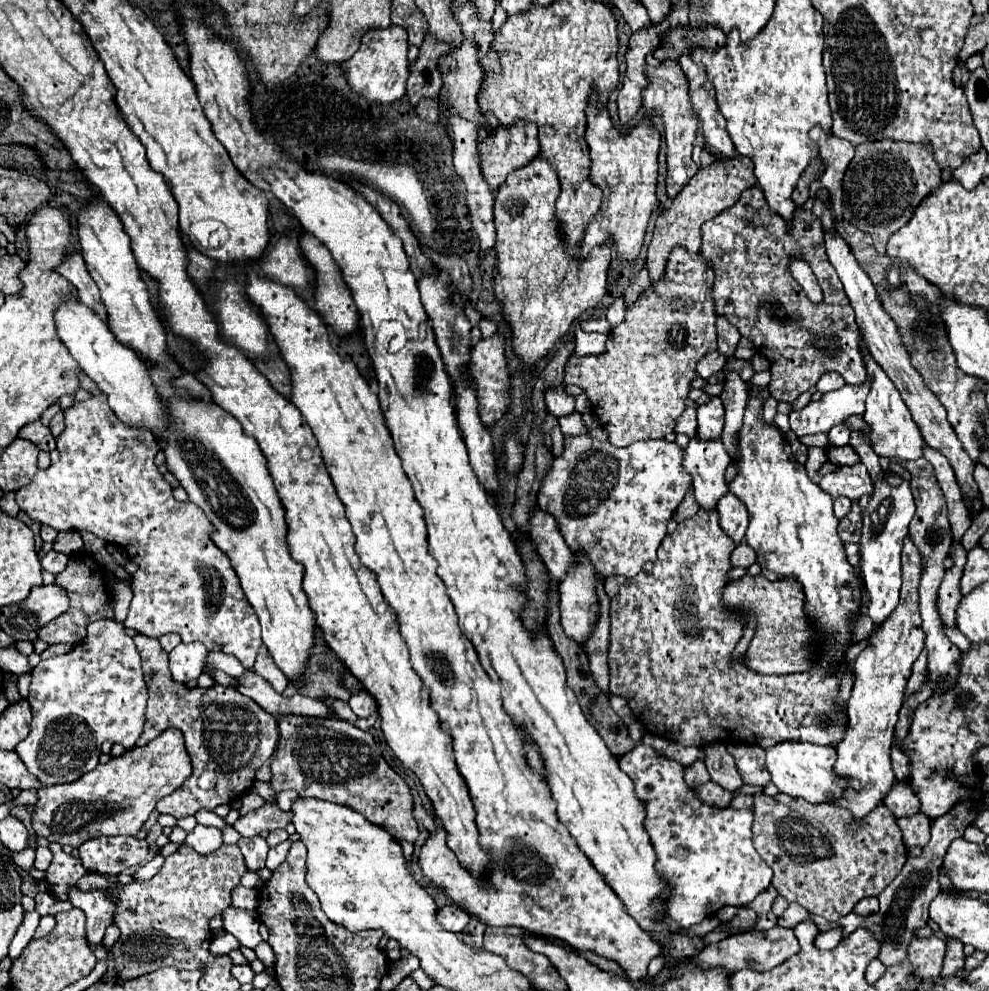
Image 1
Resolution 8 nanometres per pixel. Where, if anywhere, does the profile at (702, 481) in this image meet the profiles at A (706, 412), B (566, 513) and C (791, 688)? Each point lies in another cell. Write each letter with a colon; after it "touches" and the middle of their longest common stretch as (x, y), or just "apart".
A: touches (706, 441)
B: touches (685, 468)
C: touches (705, 509)

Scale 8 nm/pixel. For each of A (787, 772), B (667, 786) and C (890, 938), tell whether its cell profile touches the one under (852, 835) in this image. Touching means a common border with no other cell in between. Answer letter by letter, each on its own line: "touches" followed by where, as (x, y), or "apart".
A: touches (805, 799)
B: touches (756, 850)
C: touches (894, 878)

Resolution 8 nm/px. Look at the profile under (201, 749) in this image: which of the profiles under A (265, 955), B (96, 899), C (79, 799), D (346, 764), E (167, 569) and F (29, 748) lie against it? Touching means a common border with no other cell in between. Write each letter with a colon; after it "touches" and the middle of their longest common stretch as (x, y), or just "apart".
A: apart
B: apart
C: touches (187, 754)
D: touches (278, 734)
E: touches (147, 636)
F: touches (145, 686)

